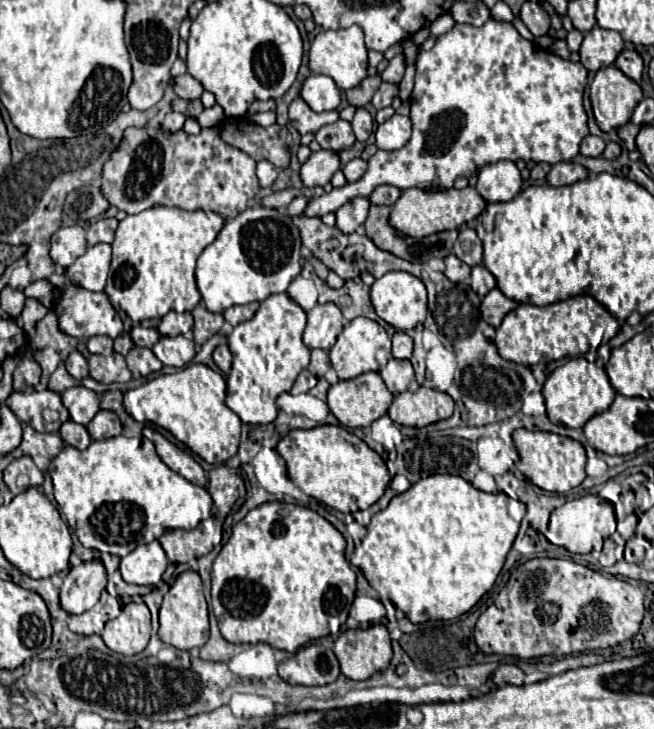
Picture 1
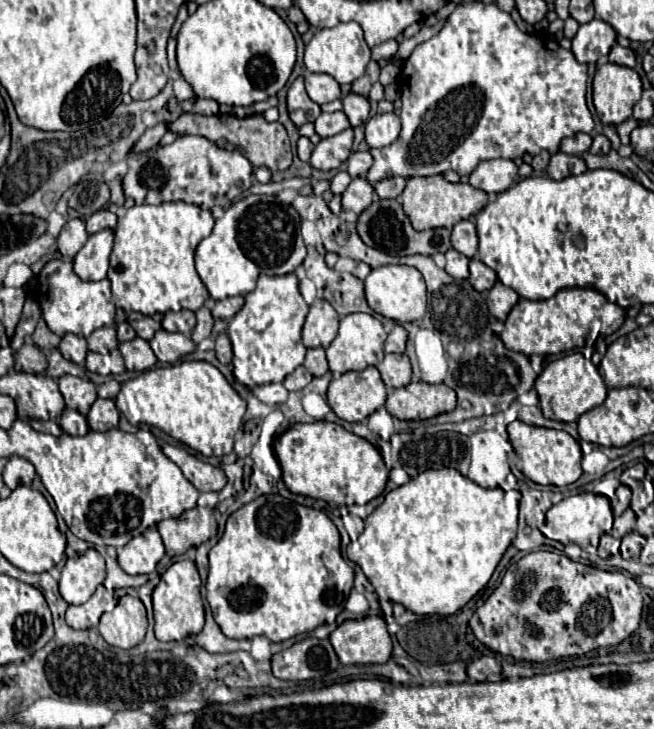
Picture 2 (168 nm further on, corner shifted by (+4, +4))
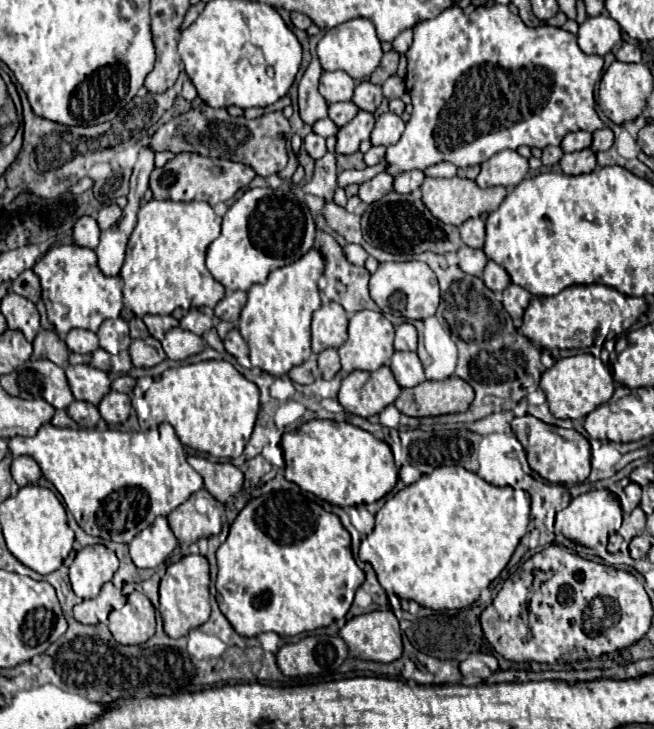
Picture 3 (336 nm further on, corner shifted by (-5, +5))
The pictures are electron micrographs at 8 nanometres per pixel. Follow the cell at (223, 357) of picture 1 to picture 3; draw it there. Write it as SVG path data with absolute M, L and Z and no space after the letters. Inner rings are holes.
M234 328L228 332L228 336L224 338L224 348L226 352L230 352L236 360L246 360L248 358L248 346L244 342L244 338L240 336L240 332Z

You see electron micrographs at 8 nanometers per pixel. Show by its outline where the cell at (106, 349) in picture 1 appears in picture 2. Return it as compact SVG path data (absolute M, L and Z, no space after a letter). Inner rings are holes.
M99 327L99 329L95 329L87 337L87 345L89 345L89 351L101 353L101 355L117 349L119 347L119 341L117 341L115 327Z

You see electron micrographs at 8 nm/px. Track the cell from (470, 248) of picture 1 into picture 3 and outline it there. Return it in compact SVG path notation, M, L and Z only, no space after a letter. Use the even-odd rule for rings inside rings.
M480 218L466 220L460 226L460 236L462 236L462 242L466 246L470 246L470 248L482 248L484 246L484 222Z

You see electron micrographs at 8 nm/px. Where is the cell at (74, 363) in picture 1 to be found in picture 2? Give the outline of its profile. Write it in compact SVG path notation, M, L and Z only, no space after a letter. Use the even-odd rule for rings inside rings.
M67 333L61 337L61 343L59 343L59 351L65 359L77 363L77 365L83 365L85 363L85 357L87 357L87 341L79 335L73 335L73 333Z

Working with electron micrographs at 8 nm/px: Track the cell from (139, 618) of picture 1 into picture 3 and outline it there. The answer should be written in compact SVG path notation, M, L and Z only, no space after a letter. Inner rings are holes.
M132 592L124 608L110 612L108 628L118 644L142 644L154 636L155 613L152 602L144 594Z

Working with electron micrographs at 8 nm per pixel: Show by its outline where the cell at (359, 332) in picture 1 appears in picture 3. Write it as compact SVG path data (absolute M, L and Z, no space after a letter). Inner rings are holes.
M360 310L360 312L356 312L350 318L350 324L348 324L348 338L338 348L342 370L344 372L378 370L380 366L388 366L390 358L394 354L392 340L394 340L394 326L390 324L390 320L386 320L382 316L382 312L372 312L372 310Z

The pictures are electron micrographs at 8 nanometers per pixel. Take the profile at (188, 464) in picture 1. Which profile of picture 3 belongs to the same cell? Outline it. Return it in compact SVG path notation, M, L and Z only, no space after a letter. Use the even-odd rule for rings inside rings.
M188 456L188 464L204 478L204 488L220 502L226 502L242 488L244 476L230 462L210 462L202 456Z

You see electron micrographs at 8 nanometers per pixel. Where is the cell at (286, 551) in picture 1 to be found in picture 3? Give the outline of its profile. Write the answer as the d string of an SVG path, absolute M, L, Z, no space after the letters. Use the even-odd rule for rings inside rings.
M272 492L272 494L264 494L260 498L250 500L242 512L236 516L236 520L230 526L230 534L226 538L226 542L216 550L216 560L218 565L218 573L216 578L216 600L222 614L228 618L228 622L234 626L234 630L240 636L258 636L262 632L276 632L278 636L286 638L286 636L298 636L302 632L312 632L316 628L328 626L334 620L342 620L346 616L346 612L352 606L354 594L360 588L360 584L364 582L364 572L358 568L358 564L352 556L351 536L348 530L340 524L340 518L332 512L326 512L322 506L318 506L314 500L306 500L306 496L302 494L294 494L294 492Z

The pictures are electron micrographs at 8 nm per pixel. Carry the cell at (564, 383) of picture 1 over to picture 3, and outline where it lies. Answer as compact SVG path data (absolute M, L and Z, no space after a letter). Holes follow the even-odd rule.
M578 354L558 360L550 370L542 374L540 388L546 394L550 412L556 418L584 418L594 408L608 402L614 394L614 380L607 364L592 354Z

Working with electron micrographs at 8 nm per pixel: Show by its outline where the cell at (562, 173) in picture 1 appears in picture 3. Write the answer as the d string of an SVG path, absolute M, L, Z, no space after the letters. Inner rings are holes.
M580 150L580 152L572 152L572 154L564 154L560 158L560 168L568 176L588 174L596 168L596 154L592 150Z

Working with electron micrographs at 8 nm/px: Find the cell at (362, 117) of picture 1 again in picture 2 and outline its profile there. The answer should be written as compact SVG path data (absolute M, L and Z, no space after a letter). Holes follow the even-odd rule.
M349 93L343 99L343 111L345 111L345 115L353 127L359 127L369 119L369 109L371 109L371 105L363 95Z

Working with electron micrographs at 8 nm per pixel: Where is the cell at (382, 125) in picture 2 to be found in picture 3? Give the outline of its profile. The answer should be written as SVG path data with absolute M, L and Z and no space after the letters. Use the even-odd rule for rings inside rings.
M386 112L380 114L376 120L376 126L372 130L372 144L374 146L392 146L400 140L404 132L404 120L394 114L394 112Z

